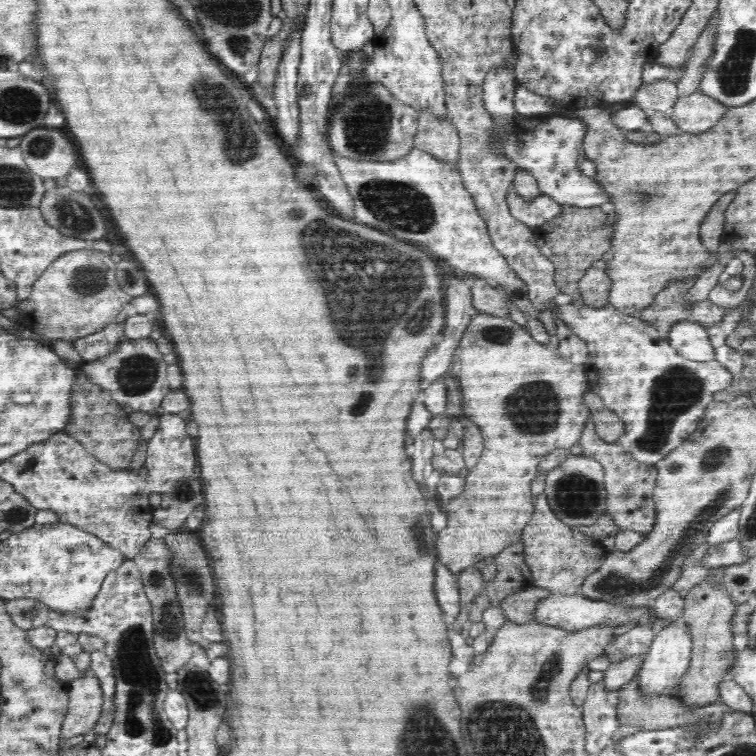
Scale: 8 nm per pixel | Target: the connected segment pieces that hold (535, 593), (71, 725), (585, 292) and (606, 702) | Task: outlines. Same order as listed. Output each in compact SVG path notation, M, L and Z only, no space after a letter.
M532 587L506 596L500 601L500 607L508 621L514 623L529 623L533 620L536 605L540 599L550 596L547 587Z
M92 670L70 682L67 689L69 708L61 726L60 743L92 730L100 720L105 700L100 681Z
M607 256L598 259L592 264L592 268L587 270L587 278L579 280L579 289L581 290L583 305L592 308L610 306L608 295L612 288L612 281L606 273L608 261Z
M604 681L591 683L583 702L583 744L588 754L600 754L621 729L618 720L619 690L607 690Z

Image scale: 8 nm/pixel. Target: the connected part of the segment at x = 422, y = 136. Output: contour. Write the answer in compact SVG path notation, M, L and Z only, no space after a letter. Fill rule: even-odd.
M422 111L413 137L416 148L434 155L445 164L459 166L460 137L450 118L438 119L430 111Z

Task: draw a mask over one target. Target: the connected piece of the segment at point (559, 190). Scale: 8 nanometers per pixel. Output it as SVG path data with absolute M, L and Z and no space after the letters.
M514 50L509 64L492 67L483 82L485 109L492 120L495 120L495 128L499 132L505 131L503 141L495 142L501 146L499 154L507 158L519 170L526 170L532 174L538 182L542 195L552 198L562 206L592 208L602 202L610 202L610 198L604 192L600 192L598 182L583 176L579 169L579 163L585 158L583 140L587 126L583 120L556 114L546 120L536 120L516 112L513 99L518 86L514 74L516 60L518 60L518 53Z

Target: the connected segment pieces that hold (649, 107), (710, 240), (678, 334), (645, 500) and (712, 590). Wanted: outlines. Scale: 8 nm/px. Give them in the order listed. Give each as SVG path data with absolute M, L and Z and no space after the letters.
M664 79L640 85L632 99L644 111L670 114L678 97L677 83Z
M736 191L724 194L724 196L714 204L714 207L708 210L706 222L700 226L699 232L702 243L704 243L704 247L708 248L708 251L712 253L716 253L718 250L718 245L724 234L724 214L726 214L726 209L730 207L735 197Z
M688 317L672 325L667 340L684 359L701 363L715 360L715 348L711 345L707 328Z
M591 418L585 422L579 444L582 447L582 455L593 457L604 469L607 490L606 513L613 518L617 530L633 530L644 537L650 534L656 524L657 516L653 497L657 481L655 465L638 462L622 449L619 443L609 444L602 440L596 433Z
M704 579L693 586L683 598L684 608L682 620L689 626L692 637L692 658L688 672L682 676L679 687L673 696L688 709L698 709L709 706L708 704L720 704L720 682L727 680L731 670L733 653L735 652L731 631L731 618L735 613L736 604L730 599L730 593L718 585L714 587L710 581Z

